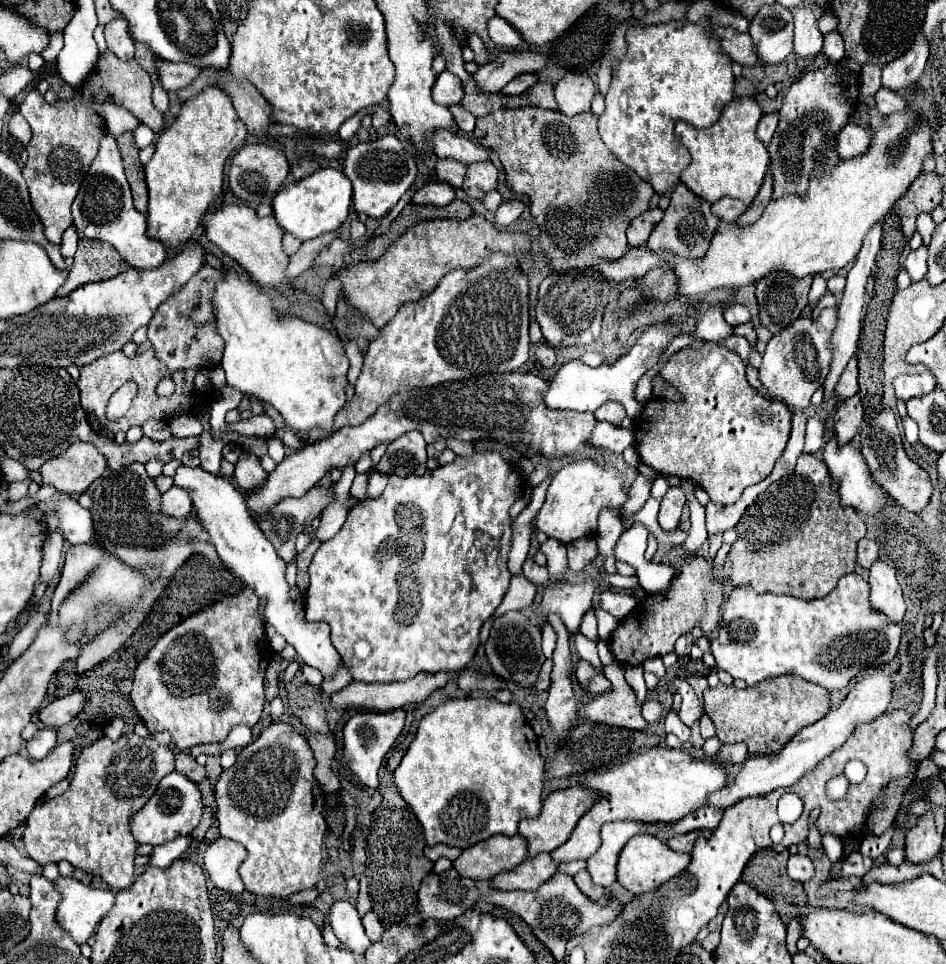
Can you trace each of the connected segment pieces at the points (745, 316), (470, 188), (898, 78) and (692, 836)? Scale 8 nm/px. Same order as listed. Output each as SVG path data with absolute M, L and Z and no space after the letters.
M733 303L733 305L729 305L729 307L725 309L723 317L725 317L725 321L727 321L731 327L737 327L737 325L749 321L749 311L747 311L747 307Z
M477 161L477 163L467 165L467 175L465 175L461 189L469 197L479 199L483 193L497 187L497 177L499 177L499 173L497 173L497 167L493 163Z
M919 33L911 49L903 57L883 67L883 87L893 91L913 87L913 83L917 83L919 77L923 75L927 57L929 57L929 43L923 37L923 33Z
M696 830L691 833L683 833L683 835L677 835L677 837L671 837L667 841L667 845L673 849L673 851L681 851L681 853L691 853L693 851L693 845L697 841L698 837L709 838L712 835L712 830Z

